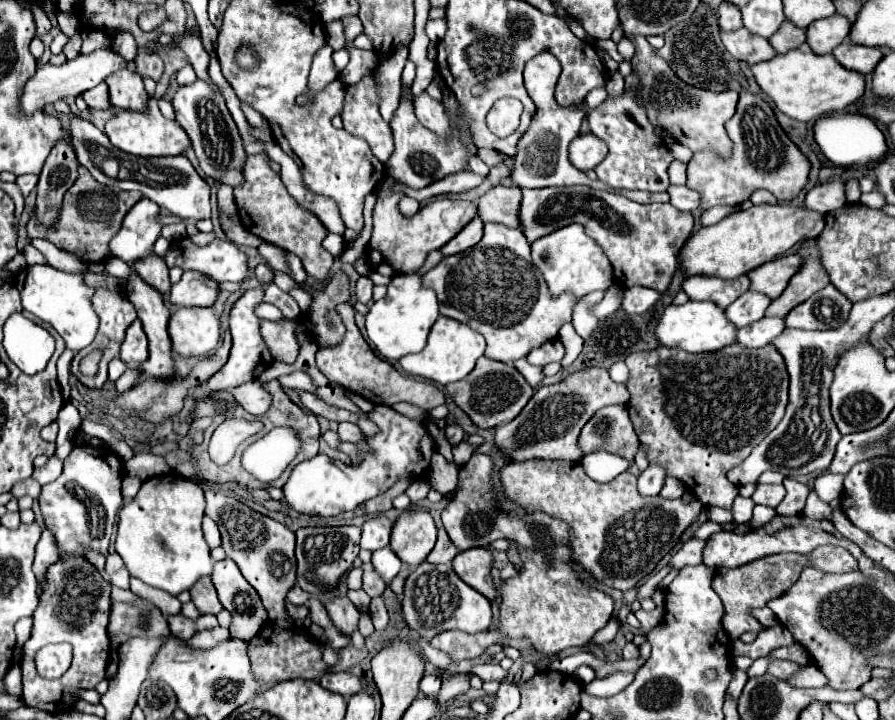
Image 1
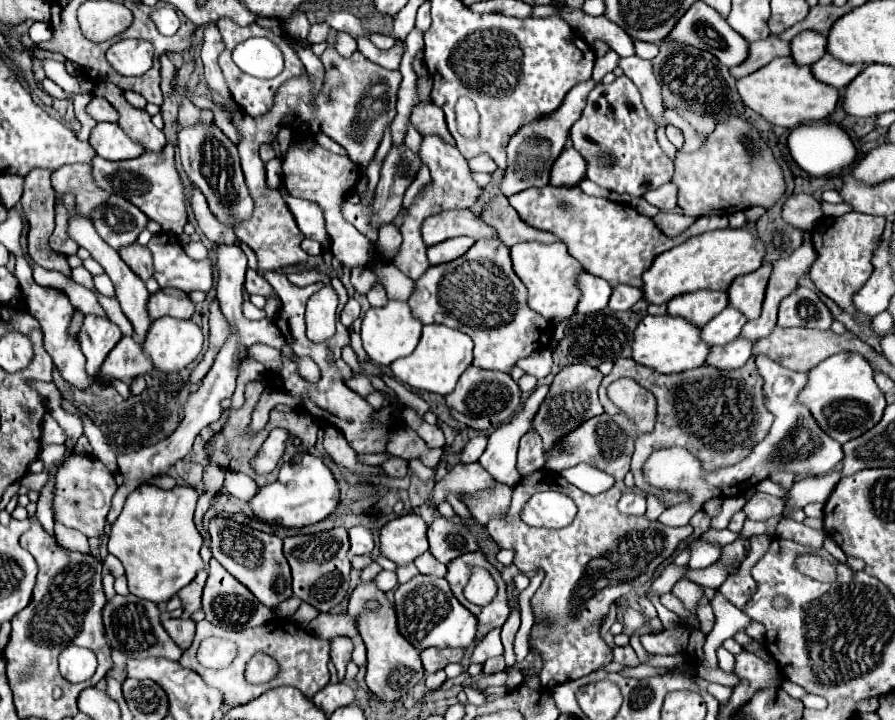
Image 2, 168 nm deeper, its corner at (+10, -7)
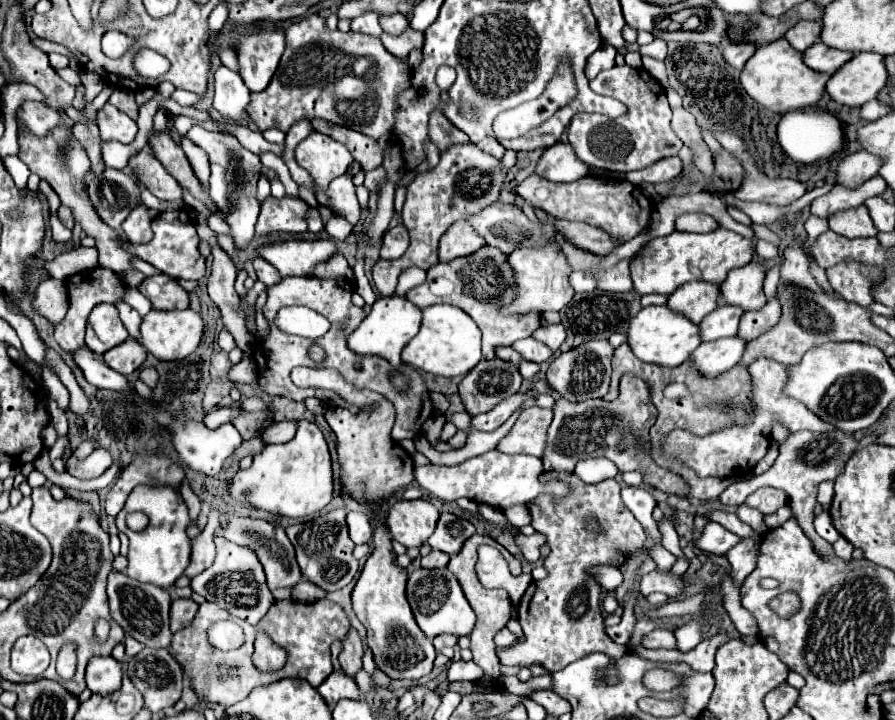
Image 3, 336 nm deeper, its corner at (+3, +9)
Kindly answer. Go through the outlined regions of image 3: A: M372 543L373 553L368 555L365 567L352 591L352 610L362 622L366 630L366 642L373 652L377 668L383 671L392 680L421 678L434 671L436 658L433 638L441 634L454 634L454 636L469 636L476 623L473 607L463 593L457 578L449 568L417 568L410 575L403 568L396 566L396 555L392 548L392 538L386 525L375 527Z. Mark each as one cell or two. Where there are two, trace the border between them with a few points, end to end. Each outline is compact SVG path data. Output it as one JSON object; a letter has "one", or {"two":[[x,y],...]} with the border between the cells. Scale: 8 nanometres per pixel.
{"A":{"two":[[408,575],[405,583],[405,597],[408,606],[418,627],[431,641]]}}

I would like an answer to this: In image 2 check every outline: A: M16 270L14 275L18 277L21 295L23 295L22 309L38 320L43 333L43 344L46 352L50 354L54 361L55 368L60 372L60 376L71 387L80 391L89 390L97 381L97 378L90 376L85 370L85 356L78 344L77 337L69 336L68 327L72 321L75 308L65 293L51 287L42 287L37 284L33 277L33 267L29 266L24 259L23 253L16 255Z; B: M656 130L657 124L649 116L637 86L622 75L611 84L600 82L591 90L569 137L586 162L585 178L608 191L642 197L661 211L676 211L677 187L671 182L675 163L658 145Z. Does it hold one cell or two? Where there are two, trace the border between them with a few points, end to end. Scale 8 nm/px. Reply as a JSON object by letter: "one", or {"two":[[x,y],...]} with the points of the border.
{"A":"one","B":{"two":[[670,181],[649,189],[641,196]]}}

